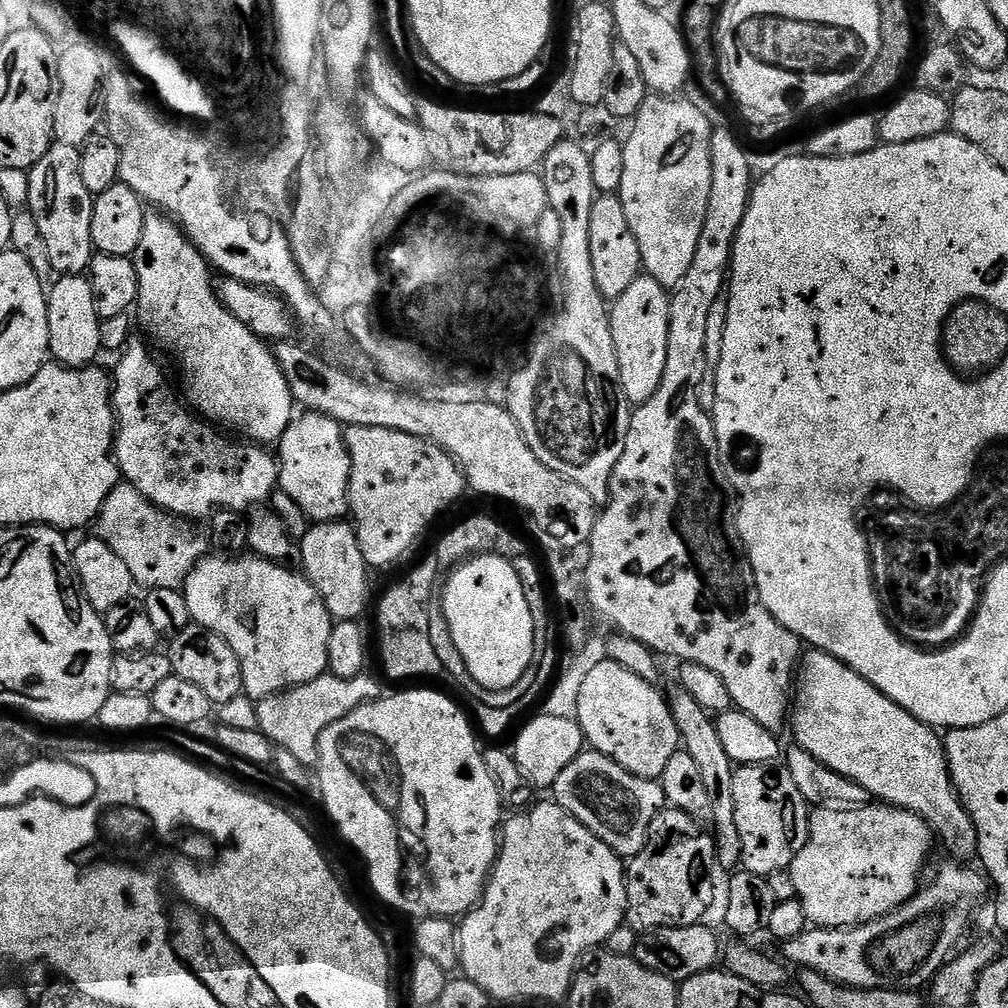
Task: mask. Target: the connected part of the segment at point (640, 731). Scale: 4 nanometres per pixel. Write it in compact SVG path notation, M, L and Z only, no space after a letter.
M605 658L594 663L586 674L586 682L582 682L582 694L578 694L578 710L574 717L591 751L600 752L606 758L618 762L618 766L630 774L655 781L659 781L662 770L666 770L666 762L670 762L670 758L674 758L681 747L678 726L674 726L665 693L658 689L656 684L647 684L638 678L638 674L630 674L626 666L618 666L613 660Z

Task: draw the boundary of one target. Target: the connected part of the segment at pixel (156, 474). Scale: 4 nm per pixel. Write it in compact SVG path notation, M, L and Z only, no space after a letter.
M133 338L128 341L123 352L119 353L117 360L120 361L116 364L116 373L113 371L110 376L112 409L116 412L114 455L121 477L135 486L154 506L185 522L200 522L196 520L203 516L211 517L217 509L244 514L267 505L272 491L277 491L280 479L277 457L273 453L271 456L267 447L229 438L223 431L217 430L211 423L189 411L181 397L172 393L163 370L148 353L149 345L141 340Z

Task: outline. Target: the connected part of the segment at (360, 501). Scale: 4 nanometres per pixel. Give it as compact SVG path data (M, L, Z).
M354 425L344 434L352 463L348 483L350 520L356 529L358 546L369 569L388 568L396 564L416 544L416 539L439 518L463 492L466 492L464 473L448 453L432 444L398 430L380 429L378 426Z

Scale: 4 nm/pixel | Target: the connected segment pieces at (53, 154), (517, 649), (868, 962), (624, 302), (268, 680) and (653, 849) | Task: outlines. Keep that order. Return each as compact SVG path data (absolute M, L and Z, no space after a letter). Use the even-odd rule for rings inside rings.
M53 142L50 150L46 150L43 158L28 172L27 211L32 212L34 222L38 222L38 231L42 233L42 242L46 242L46 254L53 273L60 276L87 273L94 255L90 234L94 194L86 190L86 182L82 182L80 154L81 149Z
M495 554L475 555L451 569L449 576L452 577L444 584L444 617L450 626L454 646L458 646L458 654L462 654L462 662L466 662L474 682L489 692L505 692L507 688L517 687L532 665L535 626L513 561Z
M951 858L945 859L945 864L941 866L936 872L936 877L933 878L932 884L925 883L923 887L917 891L916 895L911 896L902 906L898 906L898 910L894 910L890 914L886 914L882 918L877 920L872 920L868 924L858 924L854 928L818 928L815 926L809 927L802 934L798 934L798 938L787 941L783 945L784 956L783 959L787 961L789 965L797 964L797 969L807 970L809 972L817 972L822 974L828 980L833 980L836 984L844 984L847 988L894 988L897 990L920 990L920 987L927 985L929 981L935 977L936 973L939 972L940 967L943 964L948 963L950 957L953 955L956 943L964 936L964 931L968 928L968 923L972 920L972 915L980 908L980 903L984 899L989 899L990 896L990 884L986 879L985 873L983 871L968 868L967 863L957 862Z
M641 274L628 289L611 301L610 330L614 338L614 354L618 358L620 388L629 405L645 404L660 388L666 370L666 346L670 338L669 289L663 288L653 276Z
M209 554L196 563L182 591L186 606L190 606L193 625L218 634L218 638L222 638L226 646L238 654L238 662L242 666L243 695L252 700L259 702L279 692L287 692L328 672L328 651L334 621L318 590L314 590L307 576L299 571L251 554L239 558Z
M668 806L650 822L644 848L626 864L628 882L627 923L637 934L660 928L685 928L701 923L715 898L712 868L716 846L711 835L700 829L701 821L682 810Z

